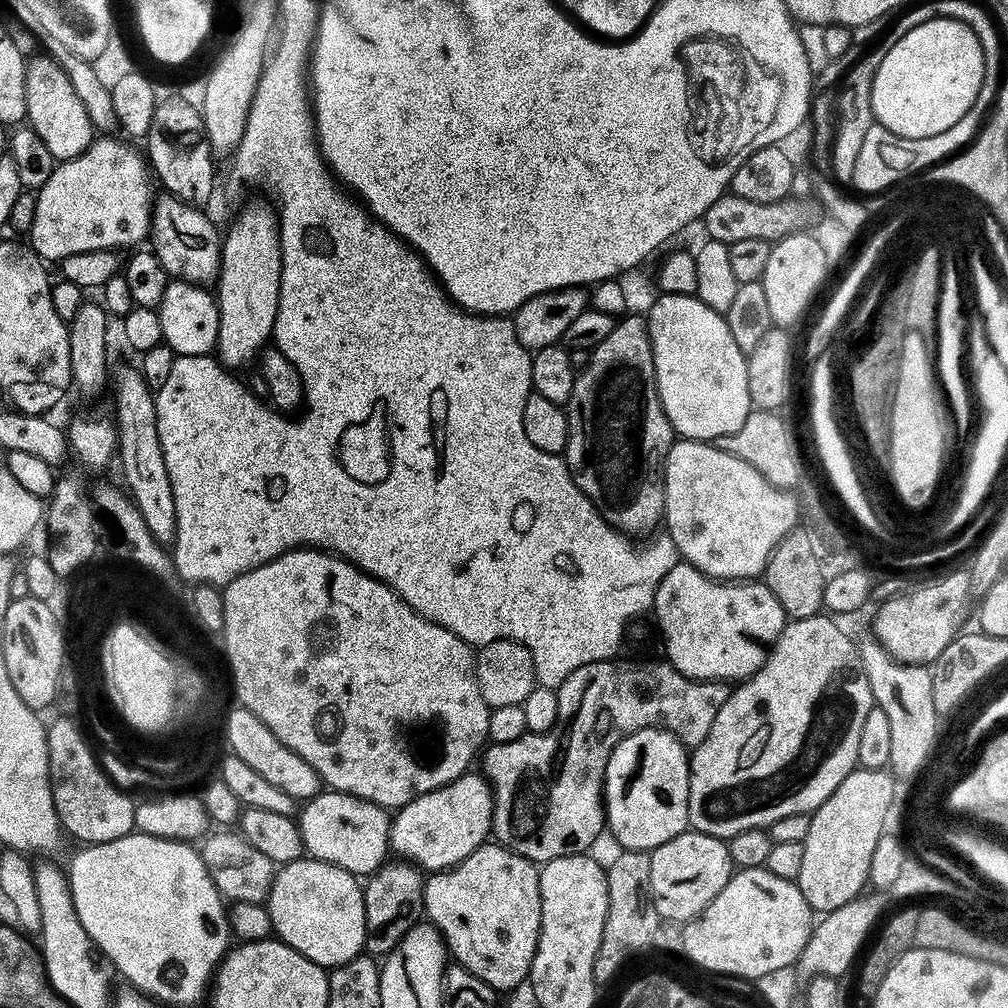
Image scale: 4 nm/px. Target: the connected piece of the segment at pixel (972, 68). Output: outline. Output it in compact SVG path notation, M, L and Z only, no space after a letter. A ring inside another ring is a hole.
M936 16L903 34L884 52L882 66L878 66L870 78L870 112L876 115L873 116L875 123L907 140L937 136L950 130L950 126L954 126L954 122L958 122L958 118L962 118L966 110L974 106L978 90L982 90L983 77L982 46L978 46L974 30L950 17Z

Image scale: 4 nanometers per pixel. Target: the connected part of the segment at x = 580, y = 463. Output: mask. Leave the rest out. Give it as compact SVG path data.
M625 315L614 326L614 330L610 330L610 334L606 334L606 338L602 338L602 342L598 342L598 346L587 353L588 361L585 362L584 368L582 364L582 367L577 371L574 394L570 394L566 405L568 446L562 453L564 459L568 462L568 469L577 486L592 499L594 506L604 515L605 522L614 528L619 528L625 534L644 532L647 528L654 527L656 523L658 525L661 523L664 514L664 459L667 458L668 451L672 449L674 443L672 423L662 406L660 391L656 385L656 367L654 366L654 354L652 353L652 338L648 335L648 322L643 315L632 315Z

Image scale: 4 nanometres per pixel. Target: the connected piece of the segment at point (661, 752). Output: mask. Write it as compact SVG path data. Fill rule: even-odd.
M643 728L621 736L602 768L602 815L621 849L648 852L689 831L689 749L667 728Z

